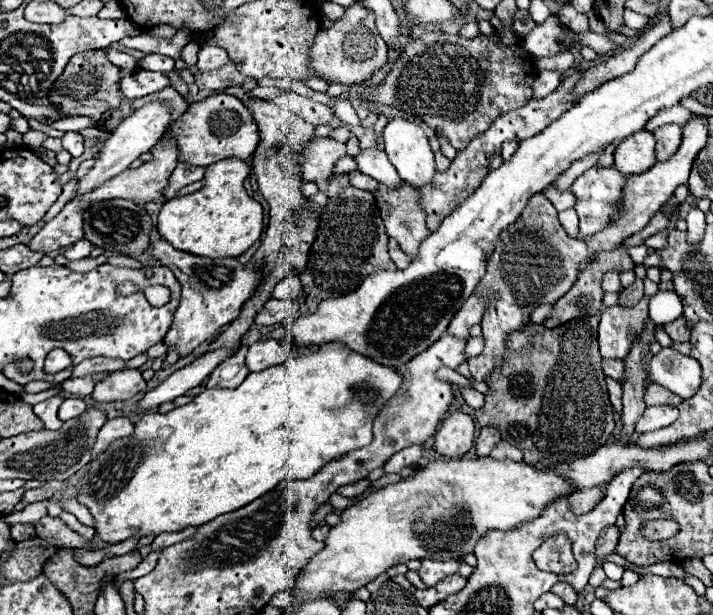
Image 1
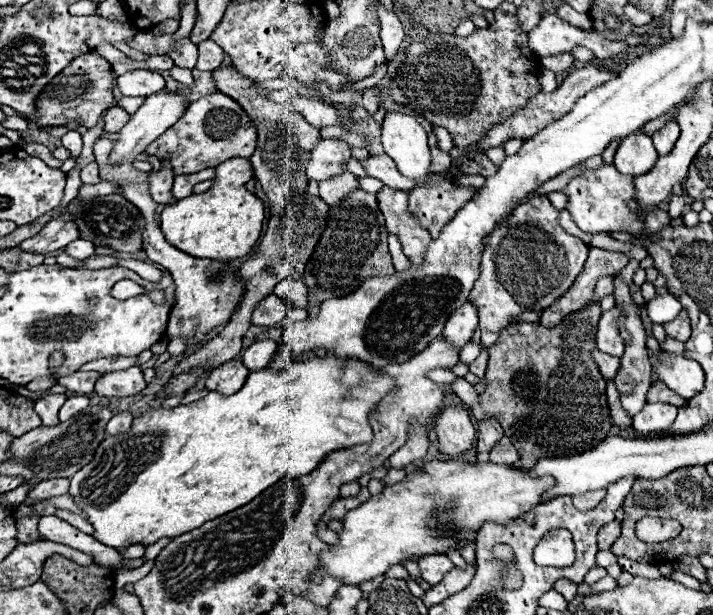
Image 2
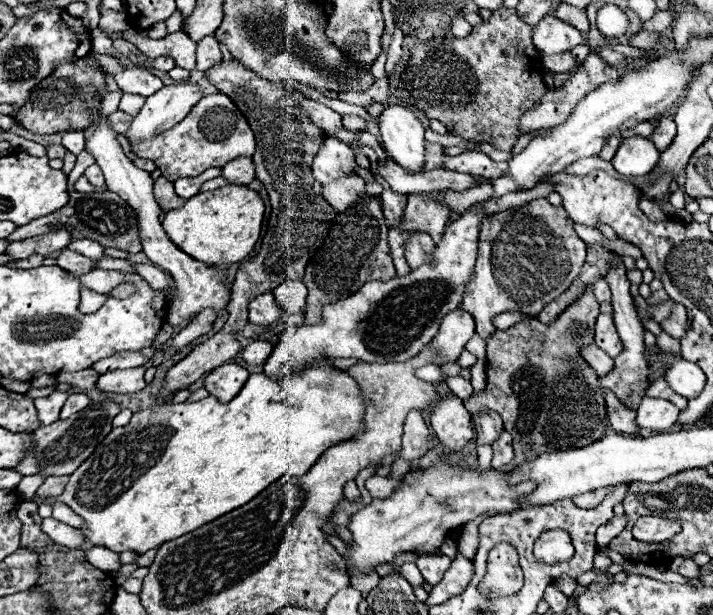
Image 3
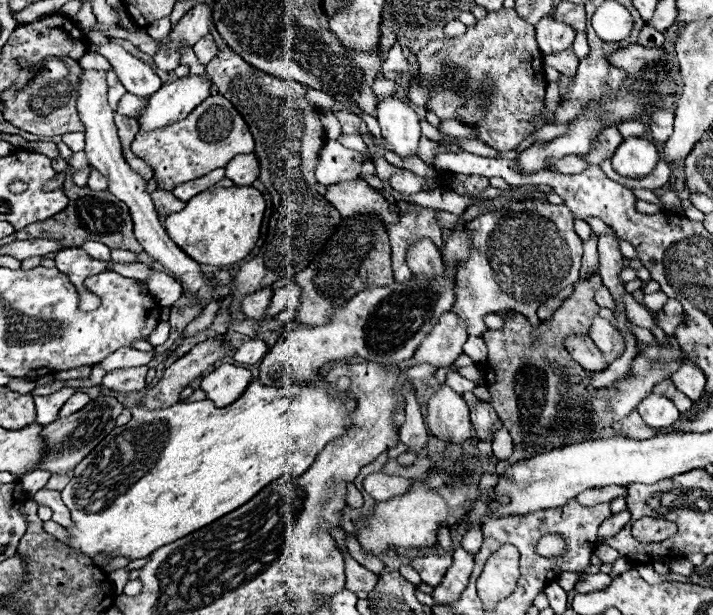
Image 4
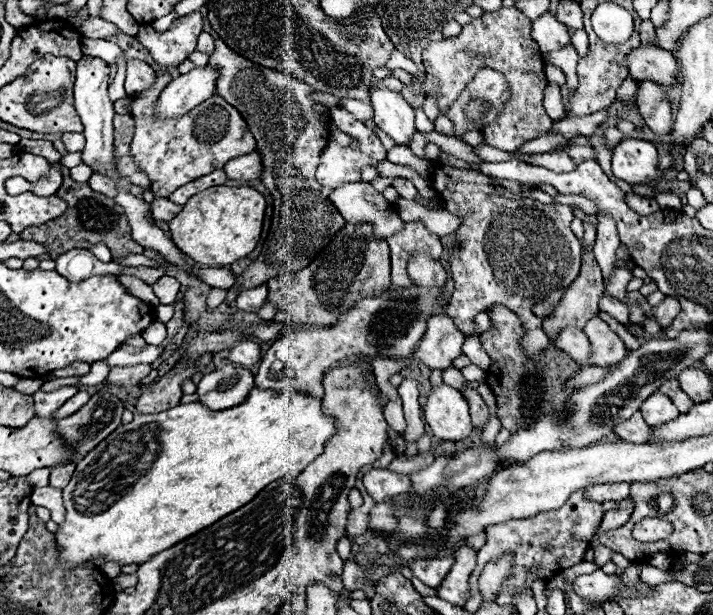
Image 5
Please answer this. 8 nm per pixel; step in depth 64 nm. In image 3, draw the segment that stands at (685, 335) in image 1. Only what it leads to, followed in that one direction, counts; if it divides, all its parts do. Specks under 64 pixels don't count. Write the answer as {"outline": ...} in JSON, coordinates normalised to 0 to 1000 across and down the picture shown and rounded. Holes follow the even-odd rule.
{"outline":[[[945,494],[940,517],[928,520],[928,524],[926,524],[926,533],[928,533],[934,543],[945,546],[945,550],[957,550],[957,546],[959,546],[959,537],[962,537],[962,520],[965,520],[965,517],[962,517],[962,501],[959,501],[957,494]]]}

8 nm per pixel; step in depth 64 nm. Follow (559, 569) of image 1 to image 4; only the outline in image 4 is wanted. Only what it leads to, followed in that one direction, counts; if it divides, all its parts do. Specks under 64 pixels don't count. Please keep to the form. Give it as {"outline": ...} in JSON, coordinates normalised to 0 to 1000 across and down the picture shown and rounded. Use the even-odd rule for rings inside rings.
{"outline":[[[769,868],[769,872],[757,875],[752,894],[755,894],[755,901],[760,901],[763,907],[780,904],[780,901],[788,901],[788,898],[791,898],[791,881],[788,881],[788,875]]]}

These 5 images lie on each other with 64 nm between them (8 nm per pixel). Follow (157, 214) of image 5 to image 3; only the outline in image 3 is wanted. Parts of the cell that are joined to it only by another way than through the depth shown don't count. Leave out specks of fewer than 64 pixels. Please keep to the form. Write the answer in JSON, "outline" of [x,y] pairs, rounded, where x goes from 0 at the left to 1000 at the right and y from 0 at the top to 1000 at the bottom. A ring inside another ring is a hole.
{"outline":[[[230,289],[219,293],[219,299],[215,301],[215,315],[219,328],[227,335],[227,345],[258,335],[258,325],[244,315],[244,302],[238,296],[233,296]]]}

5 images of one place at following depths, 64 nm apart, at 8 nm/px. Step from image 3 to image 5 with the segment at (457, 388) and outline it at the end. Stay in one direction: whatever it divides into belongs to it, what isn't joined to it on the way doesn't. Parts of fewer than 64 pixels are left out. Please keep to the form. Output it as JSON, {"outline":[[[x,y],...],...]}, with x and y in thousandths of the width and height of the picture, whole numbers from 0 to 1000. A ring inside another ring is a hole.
{"outline":[[[634,595],[623,602],[620,618],[623,618],[623,624],[628,624],[628,628],[634,628],[634,631],[642,631],[642,634],[648,634],[651,628],[669,631],[673,624],[670,620],[654,621],[654,618],[651,618],[651,611],[648,611],[648,605],[645,605],[645,602],[640,602],[640,598],[634,598]]]}

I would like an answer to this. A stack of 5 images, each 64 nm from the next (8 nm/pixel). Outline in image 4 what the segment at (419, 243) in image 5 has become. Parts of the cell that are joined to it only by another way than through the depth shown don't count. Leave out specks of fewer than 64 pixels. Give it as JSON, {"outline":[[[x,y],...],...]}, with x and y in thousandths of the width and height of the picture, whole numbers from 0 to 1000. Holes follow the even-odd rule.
{"outline":[[[583,335],[578,345],[564,351],[558,364],[553,364],[544,374],[547,400],[550,400],[550,436],[553,436],[555,459],[567,459],[578,449],[569,429],[569,410],[578,397],[589,393],[592,387],[600,387],[609,393],[609,400],[614,407],[623,400],[620,377],[612,367],[609,348],[612,348],[612,341]]]}

